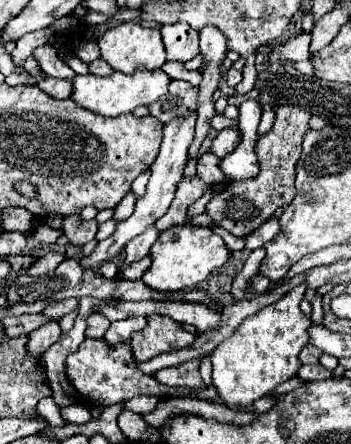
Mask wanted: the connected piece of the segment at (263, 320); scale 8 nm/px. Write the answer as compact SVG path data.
M298 285L288 291L276 303L264 307L252 317L246 317L240 327L220 343L212 353L212 385L226 407L234 411L252 411L252 403L264 395L270 395L280 383L292 379L302 365L298 353L308 343L310 317L300 311L306 285Z

